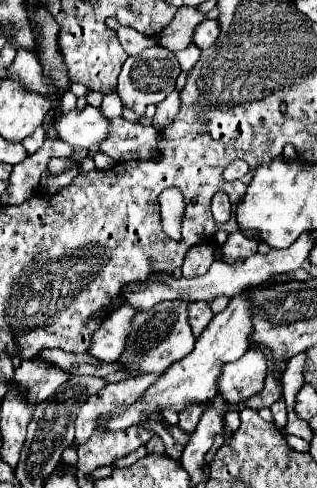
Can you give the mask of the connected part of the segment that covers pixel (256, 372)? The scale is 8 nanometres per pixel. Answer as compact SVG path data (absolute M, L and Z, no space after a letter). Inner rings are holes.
M251 346L239 360L223 366L217 392L223 394L229 404L241 404L243 400L255 396L255 392L263 390L265 378L267 358L261 348Z

